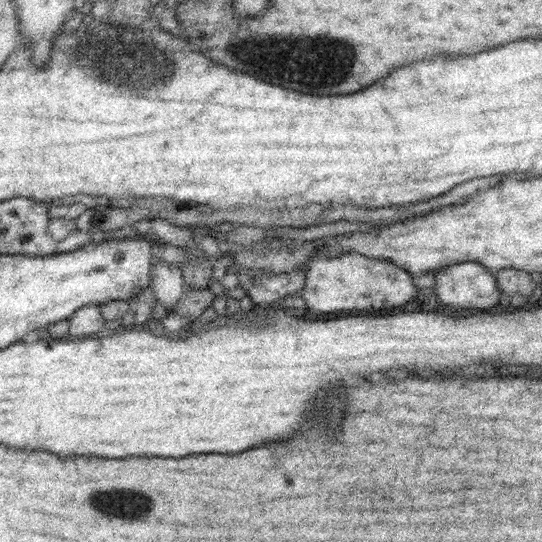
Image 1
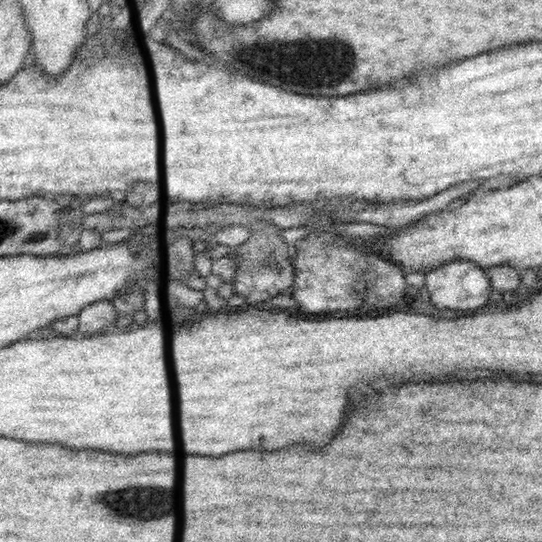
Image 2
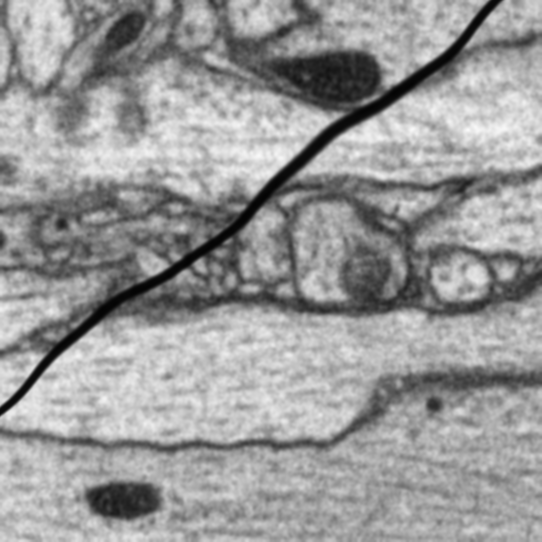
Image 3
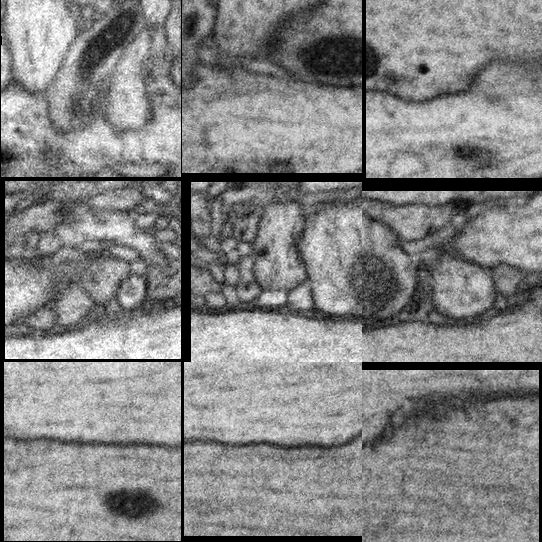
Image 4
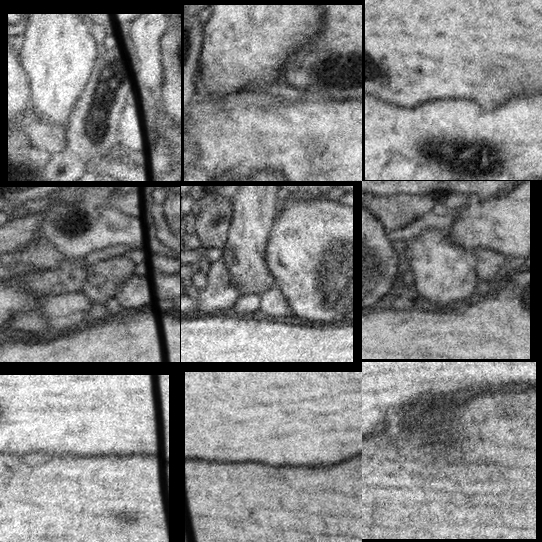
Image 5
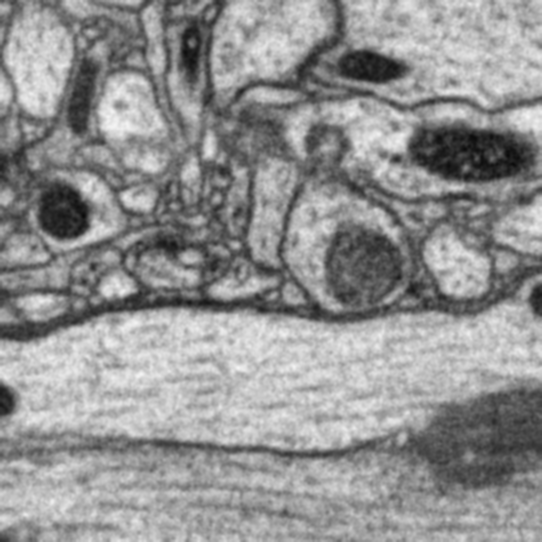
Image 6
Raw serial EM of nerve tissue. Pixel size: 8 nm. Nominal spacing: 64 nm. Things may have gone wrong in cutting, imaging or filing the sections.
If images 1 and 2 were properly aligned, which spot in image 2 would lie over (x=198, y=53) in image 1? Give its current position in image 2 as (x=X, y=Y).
(x=186, y=54)

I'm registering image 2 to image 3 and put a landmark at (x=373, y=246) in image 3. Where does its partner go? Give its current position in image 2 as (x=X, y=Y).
(x=371, y=255)

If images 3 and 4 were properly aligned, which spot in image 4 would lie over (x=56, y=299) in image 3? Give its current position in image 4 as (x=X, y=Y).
(x=52, y=286)

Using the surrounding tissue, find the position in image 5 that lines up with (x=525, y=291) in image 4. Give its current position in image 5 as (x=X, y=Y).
(x=508, y=279)

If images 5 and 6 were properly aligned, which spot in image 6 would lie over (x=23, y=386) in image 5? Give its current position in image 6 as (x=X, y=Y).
(x=25, y=375)

